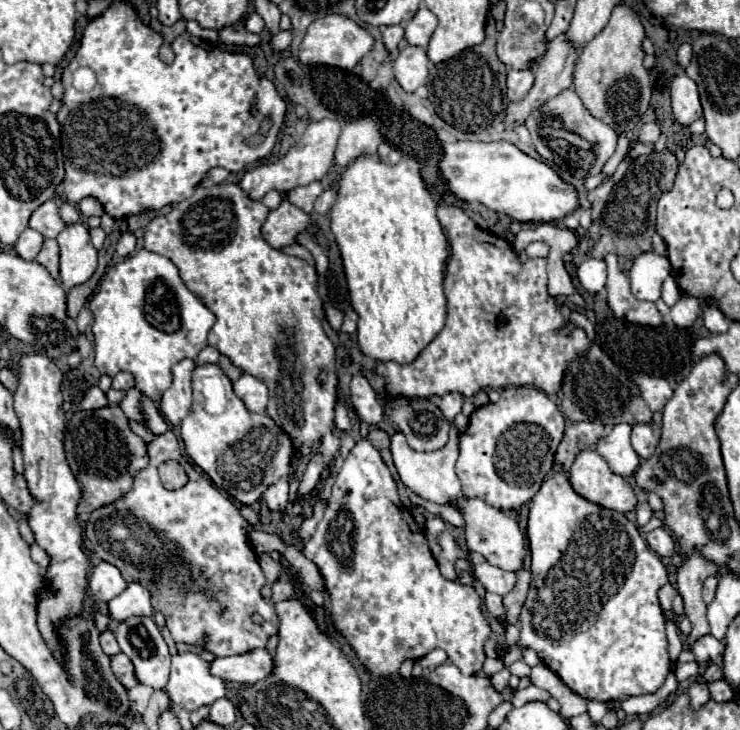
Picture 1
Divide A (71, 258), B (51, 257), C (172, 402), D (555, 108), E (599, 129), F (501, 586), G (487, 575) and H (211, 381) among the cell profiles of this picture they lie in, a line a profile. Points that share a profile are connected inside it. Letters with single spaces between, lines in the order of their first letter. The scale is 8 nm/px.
A
B
C
D E
F G
H

